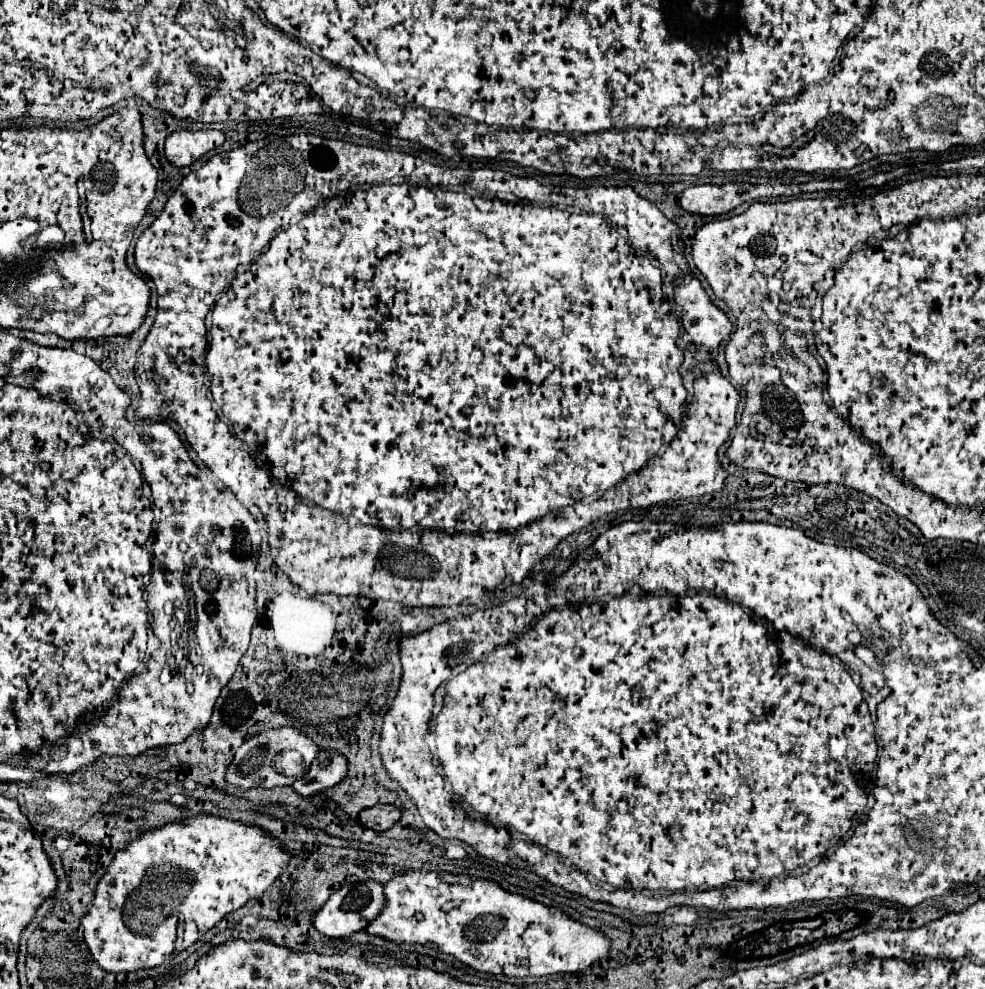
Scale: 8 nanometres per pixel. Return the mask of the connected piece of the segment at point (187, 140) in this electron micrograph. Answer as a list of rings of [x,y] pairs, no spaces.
[[[174,131],[166,137],[166,157],[176,167],[188,167],[204,153],[220,147],[226,139],[224,131]]]

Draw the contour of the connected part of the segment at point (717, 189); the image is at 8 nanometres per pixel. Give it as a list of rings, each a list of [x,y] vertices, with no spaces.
[[[734,183],[726,185],[698,185],[698,187],[688,187],[686,191],[680,193],[678,203],[682,209],[706,217],[714,215],[724,215],[732,211],[734,207],[740,205],[740,201],[734,201]]]

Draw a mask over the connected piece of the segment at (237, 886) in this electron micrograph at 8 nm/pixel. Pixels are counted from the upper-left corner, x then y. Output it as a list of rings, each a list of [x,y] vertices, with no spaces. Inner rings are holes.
[[[206,813],[194,815],[182,823],[166,823],[148,829],[130,841],[124,851],[114,855],[106,875],[98,881],[92,905],[82,917],[84,941],[94,961],[110,973],[128,973],[162,965],[176,953],[176,939],[178,951],[186,949],[224,915],[236,911],[250,899],[260,899],[282,875],[290,857],[286,845],[278,837],[266,833],[266,829]]]

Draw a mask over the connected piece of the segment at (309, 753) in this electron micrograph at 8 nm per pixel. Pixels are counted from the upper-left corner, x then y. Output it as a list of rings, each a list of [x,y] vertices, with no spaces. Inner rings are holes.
[[[276,727],[262,731],[248,739],[234,755],[232,765],[226,771],[226,781],[232,785],[238,785],[242,789],[250,787],[280,787],[280,785],[292,785],[296,779],[302,779],[304,773],[310,769],[310,763],[318,757],[320,747],[300,729],[296,727]]]

